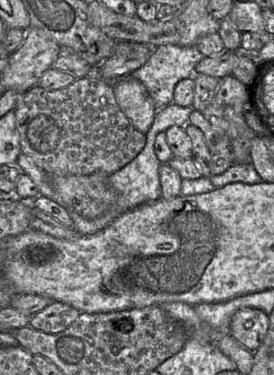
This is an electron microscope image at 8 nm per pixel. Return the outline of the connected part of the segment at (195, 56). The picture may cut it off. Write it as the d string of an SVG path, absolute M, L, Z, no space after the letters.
M159 45L152 50L142 67L127 76L137 79L146 87L158 110L173 102L177 83L193 78L196 66L204 57L195 46Z

